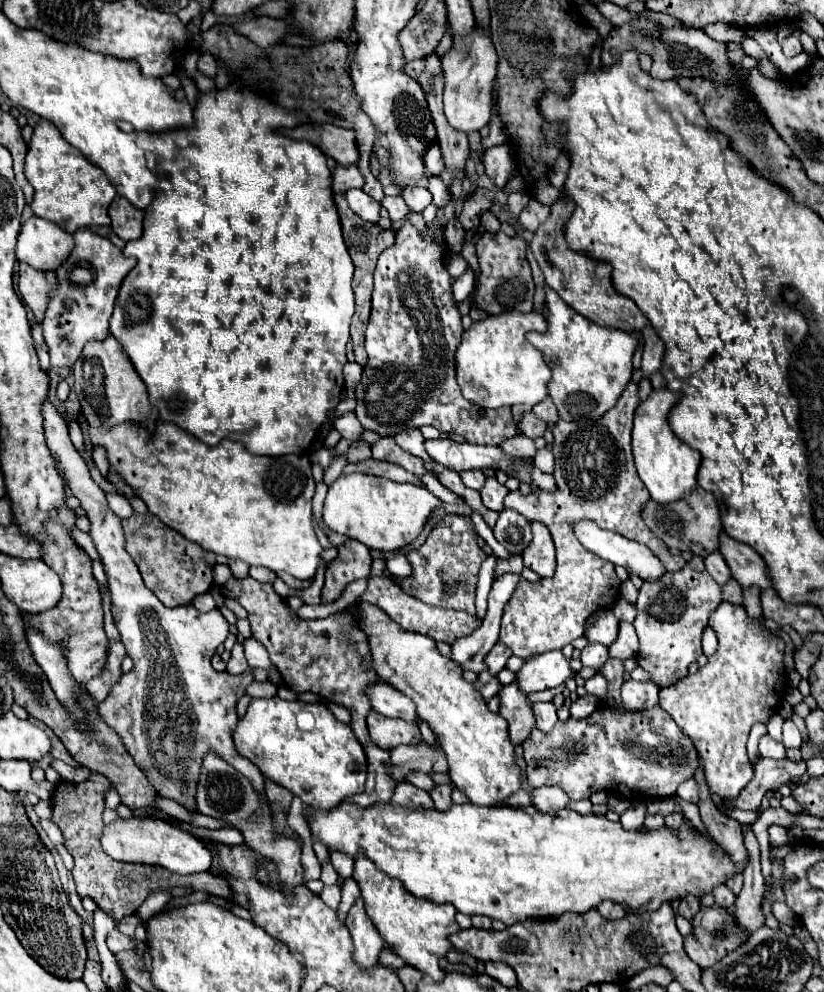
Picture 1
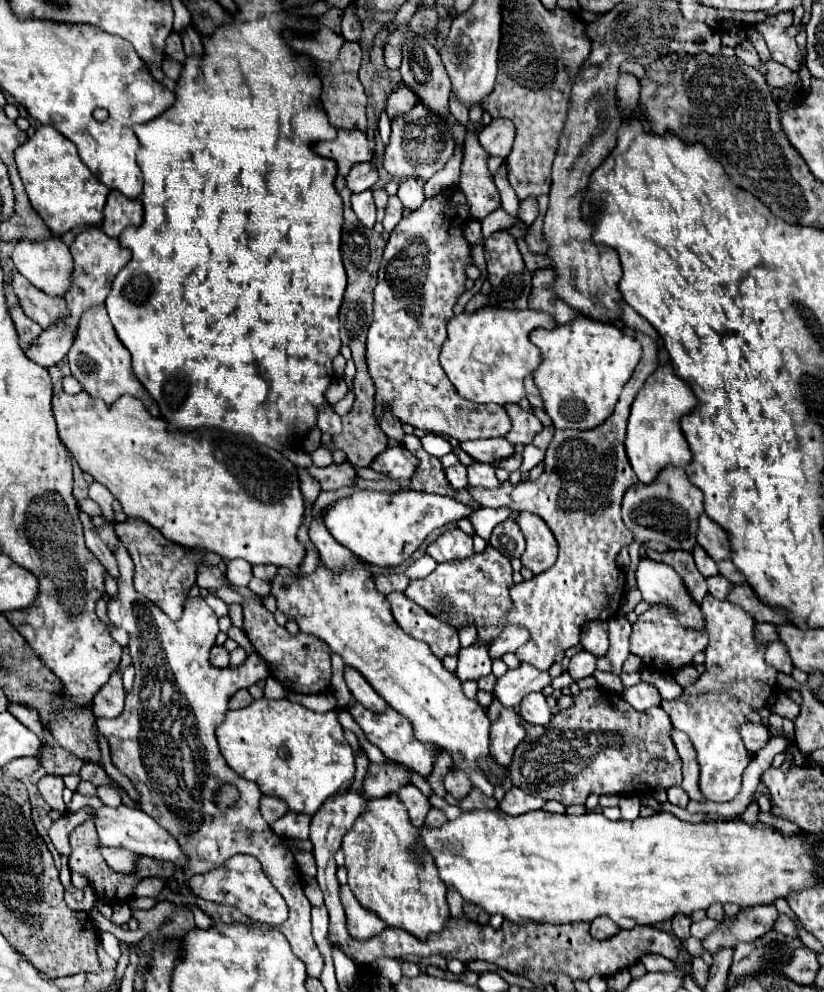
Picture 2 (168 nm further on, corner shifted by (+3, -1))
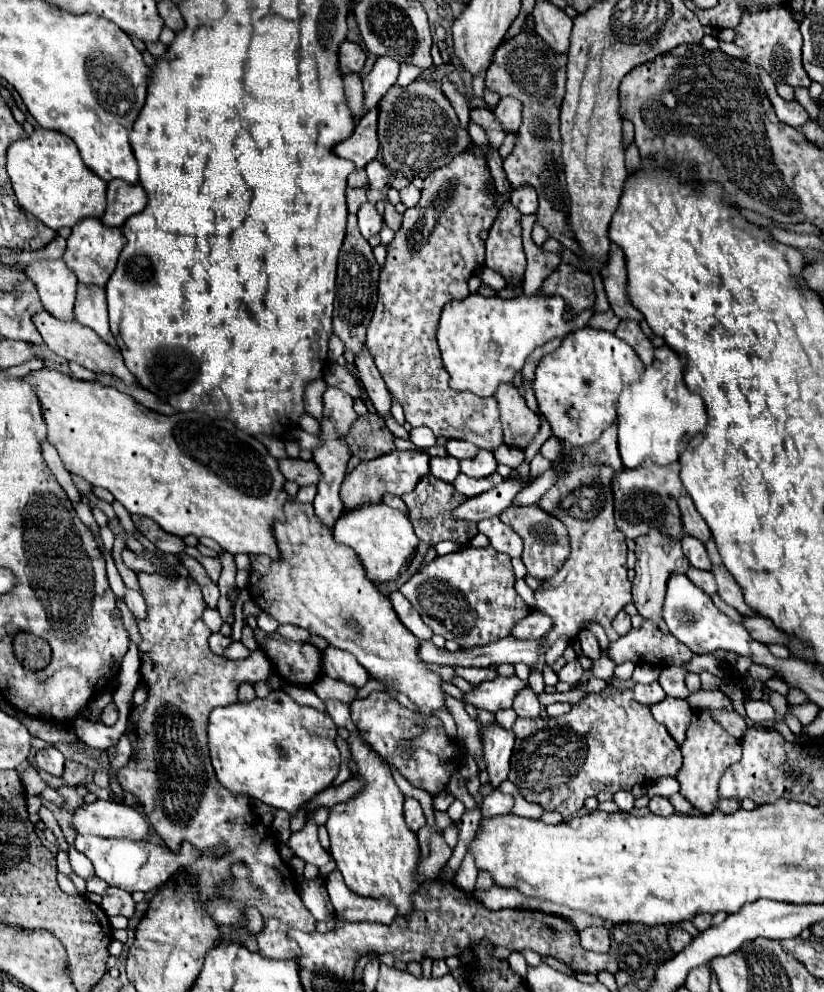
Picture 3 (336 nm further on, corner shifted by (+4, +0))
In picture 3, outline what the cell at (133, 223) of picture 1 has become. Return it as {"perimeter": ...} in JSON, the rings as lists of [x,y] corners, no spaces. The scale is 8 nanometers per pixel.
{"perimeter":[[[111,180],[107,188],[107,210],[101,218],[105,226],[123,226],[133,214],[147,206],[147,194],[141,184],[127,184],[125,180]]]}

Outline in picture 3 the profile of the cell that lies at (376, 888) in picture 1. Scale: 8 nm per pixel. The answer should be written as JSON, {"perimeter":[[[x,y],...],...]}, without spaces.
{"perimeter":[[[351,732],[347,742],[357,766],[355,778],[365,778],[365,790],[361,790],[357,798],[351,798],[351,802],[341,802],[329,808],[329,820],[325,826],[331,838],[331,854],[349,890],[359,896],[385,896],[397,906],[399,916],[407,916],[413,910],[411,896],[419,888],[413,880],[419,862],[419,844],[417,836],[403,820],[405,796],[397,788],[389,766],[365,740]]]}

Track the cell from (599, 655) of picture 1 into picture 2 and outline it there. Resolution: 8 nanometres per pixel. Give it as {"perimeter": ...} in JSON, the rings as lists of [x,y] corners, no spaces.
{"perimeter":[[[580,651],[576,653],[572,659],[570,659],[570,665],[568,665],[568,673],[572,675],[574,681],[578,679],[584,679],[584,677],[590,677],[596,669],[596,655],[590,655],[588,651]]]}

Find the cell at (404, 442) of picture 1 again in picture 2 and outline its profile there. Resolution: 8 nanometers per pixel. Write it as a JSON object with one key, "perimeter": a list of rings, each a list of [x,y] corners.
{"perimeter":[[[384,413],[384,417],[382,417],[382,421],[380,421],[380,429],[390,437],[390,439],[394,439],[394,441],[398,441],[398,443],[402,443],[402,439],[404,439],[404,429],[402,429],[402,423],[392,415],[392,413]]]}

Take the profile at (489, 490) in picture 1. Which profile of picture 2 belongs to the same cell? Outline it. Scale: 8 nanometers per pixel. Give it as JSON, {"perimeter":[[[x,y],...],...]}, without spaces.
{"perimeter":[[[474,463],[468,467],[468,483],[472,487],[482,487],[482,489],[496,489],[500,487],[496,479],[496,469],[486,463]]]}

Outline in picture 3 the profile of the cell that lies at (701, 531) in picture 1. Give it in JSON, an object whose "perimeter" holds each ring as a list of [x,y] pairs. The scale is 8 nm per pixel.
{"perimeter":[[[643,462],[637,470],[621,470],[613,478],[613,506],[615,506],[615,524],[631,540],[643,536],[649,526],[665,530],[671,536],[683,538],[681,514],[677,506],[677,496],[685,494],[685,488],[679,478],[679,464],[657,466],[653,462]]]}

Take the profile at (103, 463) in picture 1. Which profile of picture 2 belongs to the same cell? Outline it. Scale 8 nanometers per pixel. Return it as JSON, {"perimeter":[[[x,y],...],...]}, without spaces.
{"perimeter":[[[92,483],[90,485],[90,499],[94,499],[98,505],[100,505],[100,509],[102,509],[102,515],[104,515],[104,519],[108,519],[110,523],[114,521],[112,519],[112,501],[114,501],[114,497],[112,497],[112,493],[110,491],[106,491],[106,487],[104,485],[100,485],[100,483]]]}

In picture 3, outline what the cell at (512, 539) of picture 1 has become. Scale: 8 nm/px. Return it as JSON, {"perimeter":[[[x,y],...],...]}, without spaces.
{"perimeter":[[[487,518],[487,520],[481,520],[477,524],[479,532],[485,534],[491,542],[491,546],[497,550],[497,552],[505,552],[509,554],[511,558],[519,558],[521,552],[523,552],[523,540],[519,538],[519,534],[509,528],[507,524],[503,524],[499,518]]]}

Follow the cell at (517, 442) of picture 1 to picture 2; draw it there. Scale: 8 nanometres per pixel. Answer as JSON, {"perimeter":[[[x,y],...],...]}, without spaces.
{"perimeter":[[[478,439],[478,441],[464,441],[460,447],[480,463],[492,463],[496,459],[506,459],[514,455],[514,445],[508,439]]]}

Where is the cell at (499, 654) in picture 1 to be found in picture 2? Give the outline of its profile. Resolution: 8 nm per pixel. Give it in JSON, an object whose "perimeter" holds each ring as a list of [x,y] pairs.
{"perimeter":[[[504,627],[504,631],[490,643],[490,659],[500,659],[506,653],[514,653],[520,645],[528,641],[528,633],[524,627]]]}

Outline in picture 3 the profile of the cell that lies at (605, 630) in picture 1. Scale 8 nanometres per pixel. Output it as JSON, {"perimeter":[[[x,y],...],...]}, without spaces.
{"perimeter":[[[581,630],[579,640],[581,640],[581,650],[583,650],[583,654],[585,654],[587,658],[597,660],[597,658],[601,656],[601,648],[599,648],[599,642],[597,642],[597,638],[593,636],[593,632]]]}

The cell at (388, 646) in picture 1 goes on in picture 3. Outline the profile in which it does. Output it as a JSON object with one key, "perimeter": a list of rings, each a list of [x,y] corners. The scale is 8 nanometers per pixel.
{"perimeter":[[[297,500],[285,502],[285,520],[273,522],[273,534],[281,550],[279,560],[269,560],[265,556],[249,556],[251,572],[247,580],[247,592],[257,602],[257,606],[269,616],[273,616],[279,624],[301,626],[311,634],[323,636],[331,646],[351,652],[375,680],[383,682],[389,690],[407,694],[419,706],[419,712],[425,718],[431,716],[433,710],[445,708],[445,692],[441,690],[441,678],[429,672],[417,656],[419,640],[409,634],[405,626],[401,626],[401,620],[391,608],[391,602],[383,594],[379,594],[373,582],[365,578],[365,572],[355,552],[343,544],[337,544],[333,540],[331,530],[321,530],[321,522],[317,522],[313,504],[301,504]]]}

